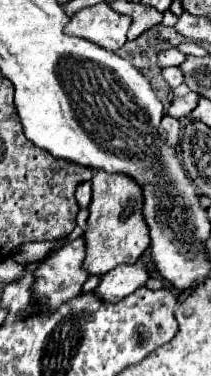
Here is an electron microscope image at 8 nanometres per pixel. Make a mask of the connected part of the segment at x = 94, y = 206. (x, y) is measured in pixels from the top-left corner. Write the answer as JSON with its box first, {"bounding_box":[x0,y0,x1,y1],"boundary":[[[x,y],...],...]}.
{"bounding_box":[83,172,149,276],"boundary":[[[95,172],[93,180],[93,200],[89,204],[87,230],[83,234],[87,256],[83,268],[91,276],[103,276],[119,264],[135,264],[141,254],[149,248],[149,232],[143,220],[143,194],[133,180],[127,176],[111,176],[107,172]]]}

